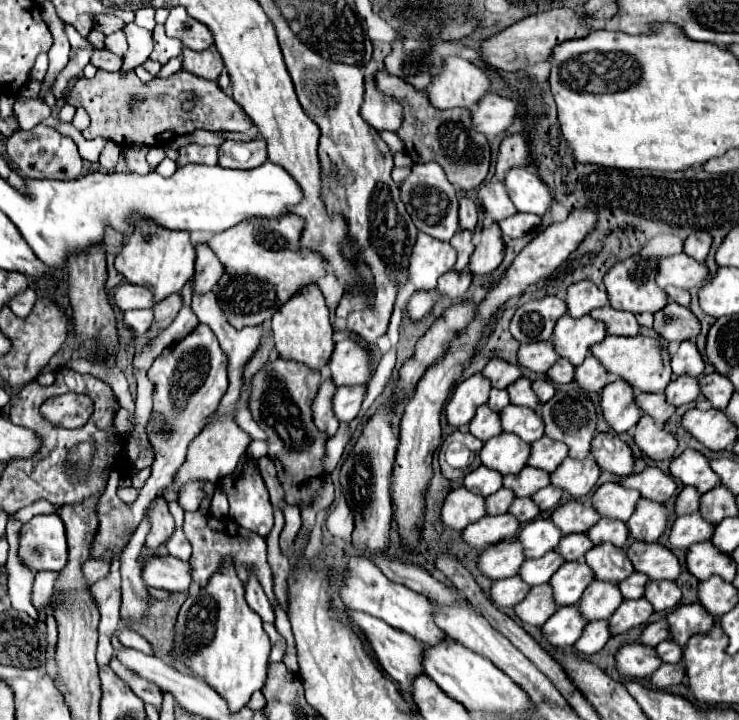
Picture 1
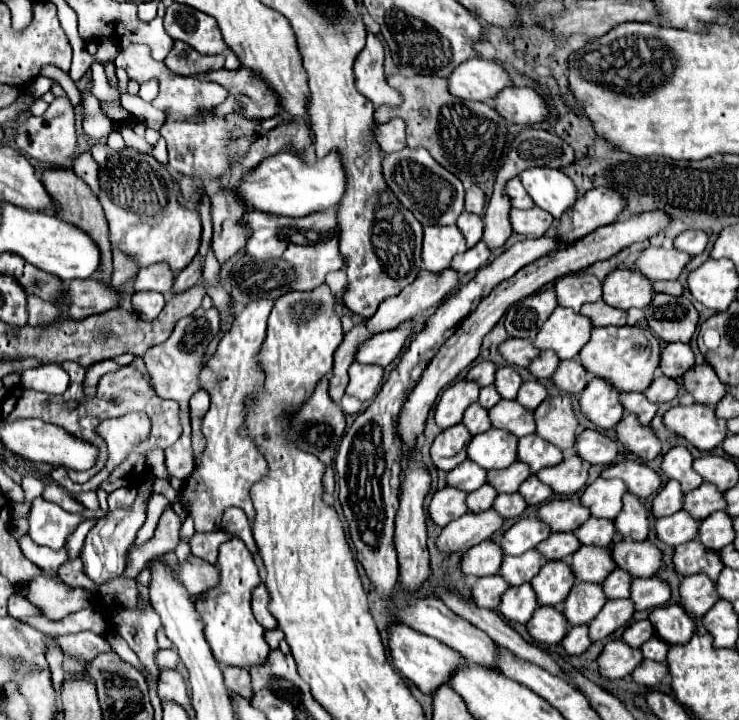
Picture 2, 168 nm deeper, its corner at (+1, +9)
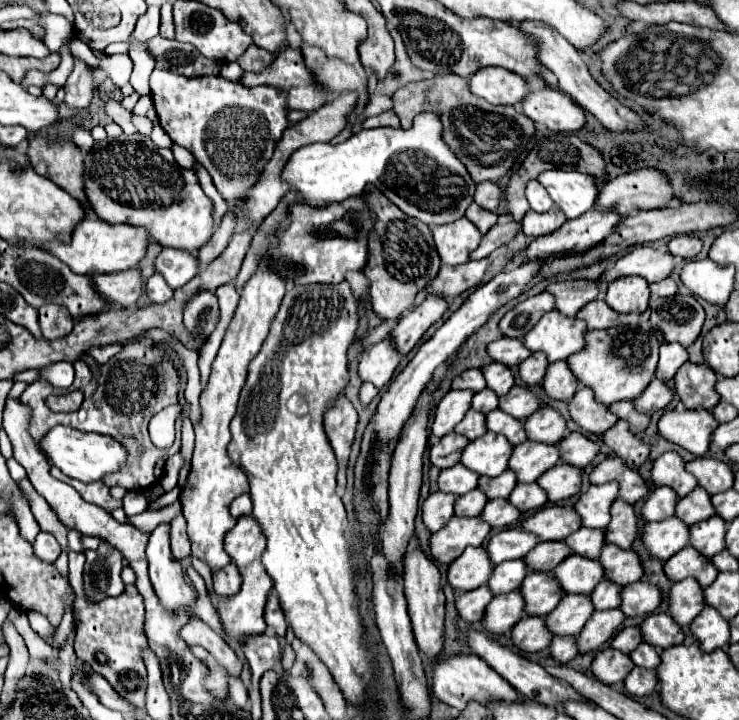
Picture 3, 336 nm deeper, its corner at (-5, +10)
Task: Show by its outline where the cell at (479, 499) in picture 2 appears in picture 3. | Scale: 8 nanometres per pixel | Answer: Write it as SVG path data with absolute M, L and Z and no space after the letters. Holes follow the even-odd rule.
M474 488L466 496L458 496L458 500L454 502L454 514L456 516L466 516L466 518L478 516L484 510L486 502L488 502L488 498L484 496L484 492Z

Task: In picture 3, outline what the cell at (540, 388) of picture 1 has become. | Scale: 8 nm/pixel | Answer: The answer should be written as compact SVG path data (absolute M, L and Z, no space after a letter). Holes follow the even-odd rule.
M514 386L506 396L500 398L498 408L518 420L526 420L530 414L538 410L538 398L528 388Z

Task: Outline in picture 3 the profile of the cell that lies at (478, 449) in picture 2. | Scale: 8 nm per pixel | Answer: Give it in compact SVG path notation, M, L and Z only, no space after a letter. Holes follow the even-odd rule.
M486 432L484 436L472 440L462 450L460 464L478 472L480 476L494 478L494 476L500 476L500 472L508 468L512 448L514 446L510 446L504 436Z

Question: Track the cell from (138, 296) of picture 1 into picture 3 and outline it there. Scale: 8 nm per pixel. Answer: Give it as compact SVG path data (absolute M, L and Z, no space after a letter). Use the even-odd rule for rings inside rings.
M164 248L156 258L156 272L164 276L164 280L176 290L190 282L198 272L198 256L190 256L190 252L178 252L176 248Z

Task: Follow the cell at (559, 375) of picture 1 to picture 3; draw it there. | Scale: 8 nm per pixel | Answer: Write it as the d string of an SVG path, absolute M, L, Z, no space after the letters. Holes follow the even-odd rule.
M534 352L530 354L520 366L518 366L518 376L522 378L522 382L526 382L528 386L532 384L540 384L544 378L544 372L548 368L548 360L542 352Z

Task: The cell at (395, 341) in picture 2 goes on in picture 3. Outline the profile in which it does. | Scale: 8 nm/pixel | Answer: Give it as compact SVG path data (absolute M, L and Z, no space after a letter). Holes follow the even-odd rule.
M428 294L422 304L418 304L414 310L406 312L400 318L400 324L392 332L392 340L394 340L396 350L402 356L408 354L418 344L418 340L422 338L422 334L434 322L438 322L444 316L446 310L448 310L448 302L442 296L436 298L434 294Z

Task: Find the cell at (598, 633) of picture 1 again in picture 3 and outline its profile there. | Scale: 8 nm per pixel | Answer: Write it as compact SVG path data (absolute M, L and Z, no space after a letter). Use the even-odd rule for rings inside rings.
M556 636L556 640L550 642L550 656L556 660L556 664L566 664L568 660L576 658L576 640L572 636Z

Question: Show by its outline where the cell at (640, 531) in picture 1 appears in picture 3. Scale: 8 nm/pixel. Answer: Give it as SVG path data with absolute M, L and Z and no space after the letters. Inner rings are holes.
M616 498L610 508L610 526L606 528L606 544L614 544L622 550L630 550L634 538L636 538L636 514L630 504Z

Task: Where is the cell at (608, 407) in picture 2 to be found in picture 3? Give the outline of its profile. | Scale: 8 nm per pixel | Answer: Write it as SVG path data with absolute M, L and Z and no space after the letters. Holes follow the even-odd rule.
M578 388L572 400L568 402L570 418L590 434L604 434L608 428L616 424L616 416L608 412L608 406L598 404L590 388Z

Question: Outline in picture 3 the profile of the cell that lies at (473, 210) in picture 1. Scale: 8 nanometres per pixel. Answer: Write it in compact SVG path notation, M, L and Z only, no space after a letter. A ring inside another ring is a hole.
M494 182L478 184L476 194L474 194L474 202L482 204L482 208L486 208L486 210L498 210L498 206L500 206L500 188L498 188L498 184L494 184Z

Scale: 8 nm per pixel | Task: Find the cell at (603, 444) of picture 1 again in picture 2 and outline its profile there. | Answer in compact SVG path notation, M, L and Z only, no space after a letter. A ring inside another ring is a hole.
M584 429L576 437L576 451L592 465L612 465L618 457L618 443L600 431Z

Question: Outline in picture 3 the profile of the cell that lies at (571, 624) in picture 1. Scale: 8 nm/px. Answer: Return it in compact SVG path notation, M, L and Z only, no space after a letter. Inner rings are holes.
M538 616L522 618L518 624L514 624L514 628L510 632L510 640L524 654L534 654L534 652L546 650L552 638L554 636L550 636L550 630L546 628L544 618L538 618Z

